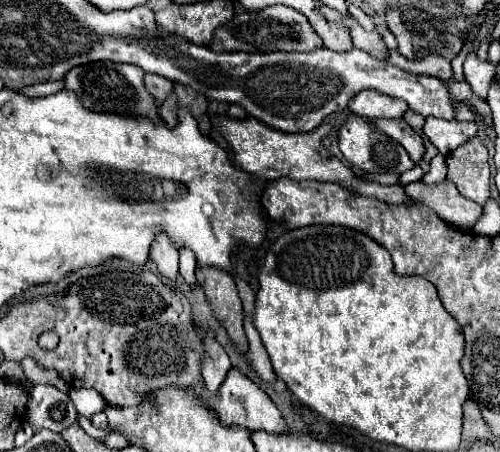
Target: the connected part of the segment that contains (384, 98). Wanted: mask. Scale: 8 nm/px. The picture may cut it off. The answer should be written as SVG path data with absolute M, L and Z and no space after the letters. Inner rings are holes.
M365 89L355 93L355 97L349 101L349 111L359 115L359 117L367 117L367 119L401 119L403 113L407 109L405 101L393 99L389 95L377 93L373 89Z

